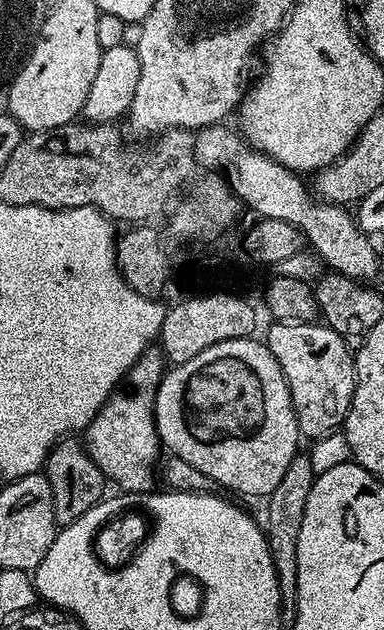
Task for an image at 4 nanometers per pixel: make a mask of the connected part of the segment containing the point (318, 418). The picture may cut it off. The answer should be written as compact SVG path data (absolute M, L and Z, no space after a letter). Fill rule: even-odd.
M272 322L265 342L289 385L299 434L314 441L338 431L347 420L355 392L355 356L346 341L322 322Z

